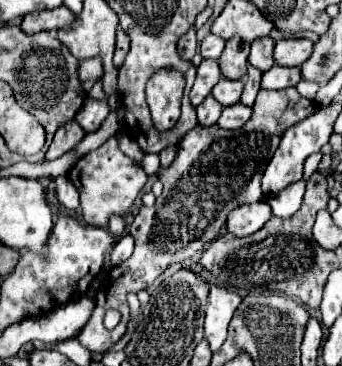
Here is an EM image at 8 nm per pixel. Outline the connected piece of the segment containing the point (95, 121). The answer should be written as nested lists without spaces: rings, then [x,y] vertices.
[[[87,98],[85,104],[83,104],[83,108],[77,112],[75,122],[77,122],[87,134],[91,134],[91,132],[99,130],[101,122],[107,118],[109,112],[111,112],[111,110],[109,110],[109,104],[107,104],[107,102],[97,102],[97,100],[93,100],[93,98]]]

